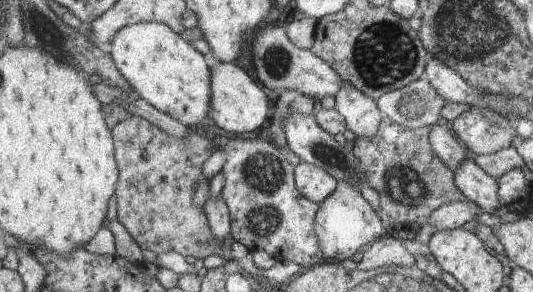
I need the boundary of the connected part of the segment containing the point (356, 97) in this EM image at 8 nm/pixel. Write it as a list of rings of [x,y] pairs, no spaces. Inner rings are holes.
[[[344,82],[336,96],[336,107],[346,119],[347,128],[358,137],[372,138],[379,132],[384,114],[378,100],[352,83]]]

